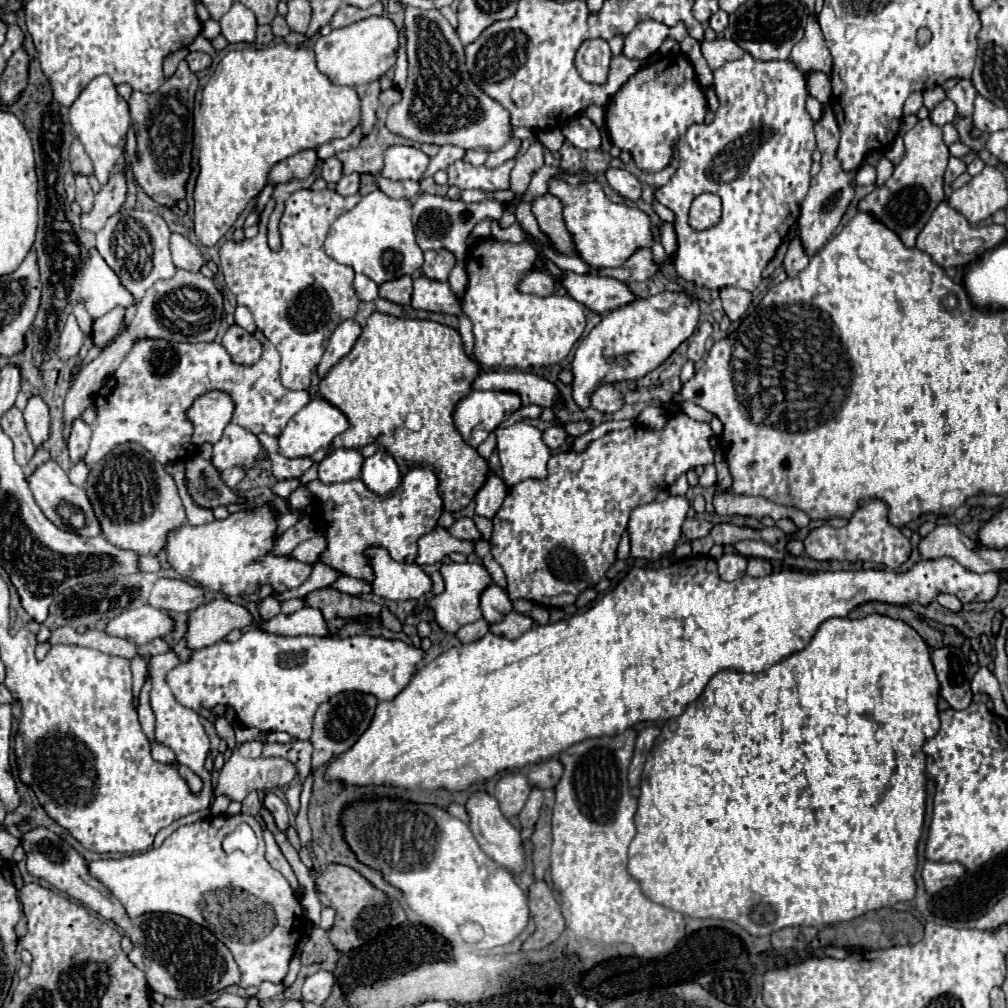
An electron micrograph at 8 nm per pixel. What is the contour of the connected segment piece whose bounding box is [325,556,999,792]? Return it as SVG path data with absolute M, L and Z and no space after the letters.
M709 556L701 558L689 558L689 564L673 564L669 568L633 568L633 574L629 574L603 598L597 600L589 610L579 612L571 616L569 620L561 620L555 624L535 624L529 632L525 632L521 638L507 640L503 636L495 634L485 634L485 638L475 640L471 644L461 644L459 648L451 648L437 656L433 662L423 666L407 684L403 692L399 692L393 700L389 702L379 702L373 714L373 720L369 728L361 734L357 744L349 748L349 752L343 752L337 756L327 772L325 780L337 780L345 786L395 786L395 788L405 788L413 792L435 792L439 788L449 790L449 792L463 792L471 788L473 784L485 784L493 776L497 776L503 770L513 770L513 768L523 768L525 764L535 764L539 760L547 760L553 756L559 756L563 750L567 750L571 744L587 740L587 738L599 738L599 736L615 736L625 732L627 728L639 724L639 722L657 722L657 720L669 720L679 716L689 702L693 702L705 688L705 684L711 680L713 674L719 670L741 670L741 672L763 672L769 666L781 662L789 654L803 650L809 640L813 638L815 630L819 628L821 622L833 616L847 616L855 606L869 602L869 600L879 600L879 602L889 602L889 604L907 604L907 602L921 602L929 604L937 592L951 592L957 594L957 598L965 602L973 602L977 596L985 596L991 600L997 594L999 586L999 576L993 572L987 574L975 574L965 570L957 560L953 558L937 558L937 560L921 560L911 566L909 572L895 572L895 570L857 570L855 571L827 571L827 572L797 572L797 570L783 570L769 574L765 578L753 578L753 576L741 576L733 582L725 582L717 574L717 562Z

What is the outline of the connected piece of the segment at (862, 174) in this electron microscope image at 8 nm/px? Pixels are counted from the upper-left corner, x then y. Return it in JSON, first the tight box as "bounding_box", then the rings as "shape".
{"bounding_box":[857,166,875,184],"shape":[[[861,166],[857,170],[857,184],[873,184],[875,182],[875,168],[873,166]]]}

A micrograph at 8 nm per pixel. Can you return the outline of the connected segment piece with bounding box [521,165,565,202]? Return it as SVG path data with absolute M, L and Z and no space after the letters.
M544 165L543 168L534 174L527 192L521 196L521 202L532 202L535 198L547 193L548 180L557 174L565 173L561 167L554 167L555 166Z

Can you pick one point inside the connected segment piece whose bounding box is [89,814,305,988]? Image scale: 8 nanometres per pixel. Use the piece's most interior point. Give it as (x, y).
(250, 907)

